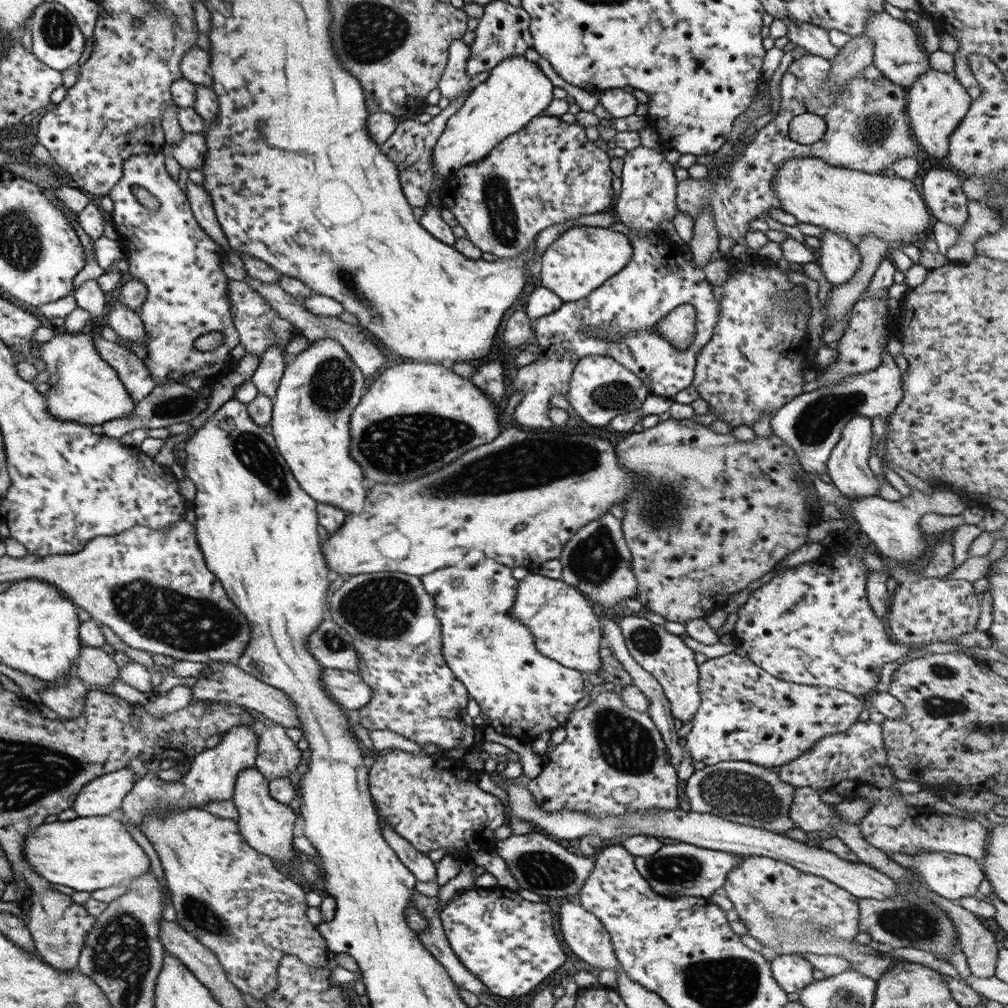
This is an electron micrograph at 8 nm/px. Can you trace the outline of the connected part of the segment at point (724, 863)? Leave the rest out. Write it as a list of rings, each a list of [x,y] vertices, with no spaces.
[[[674,842],[661,845],[661,848],[649,856],[634,856],[633,866],[637,874],[659,895],[669,899],[682,896],[706,897],[714,891],[720,891],[727,871],[742,860],[742,855],[718,851],[717,849],[699,848],[694,844]]]

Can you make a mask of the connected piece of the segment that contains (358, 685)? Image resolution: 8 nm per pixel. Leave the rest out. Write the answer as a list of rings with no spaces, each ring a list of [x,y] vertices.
[[[323,668],[320,682],[326,694],[344,710],[364,707],[372,693],[360,676],[347,670]]]

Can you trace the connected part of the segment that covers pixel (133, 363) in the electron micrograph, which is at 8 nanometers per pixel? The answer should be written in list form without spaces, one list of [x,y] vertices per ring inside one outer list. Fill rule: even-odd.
[[[100,336],[93,337],[93,346],[99,356],[116,372],[133,402],[140,402],[155,388],[156,384],[153,383],[142,359],[134,355],[129,348]]]

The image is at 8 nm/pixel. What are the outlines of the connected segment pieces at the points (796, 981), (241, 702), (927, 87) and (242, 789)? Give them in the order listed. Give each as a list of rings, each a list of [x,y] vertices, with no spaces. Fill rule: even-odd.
[[[782,954],[775,955],[770,961],[770,971],[773,980],[781,987],[783,992],[798,992],[807,986],[813,978],[813,967],[803,956]]]
[[[209,661],[209,663],[205,664],[206,668],[193,678],[190,699],[192,702],[199,700],[219,700],[256,710],[259,714],[263,714],[264,717],[275,722],[275,725],[283,728],[301,729],[301,724],[297,720],[297,709],[287,694],[257,680],[257,678],[253,678],[253,676],[245,674],[241,669],[237,669],[235,664],[221,661]]]
[[[931,68],[921,73],[921,76],[918,76],[908,86],[907,98],[907,118],[917,144],[921,146],[926,155],[933,158],[942,158],[947,155],[949,136],[965,117],[972,102],[967,91],[951,74]]]
[[[254,766],[237,773],[230,801],[238,812],[238,831],[251,848],[267,855],[271,862],[295,864],[299,862],[299,852],[292,845],[295,815],[290,807],[269,796],[268,781]]]

